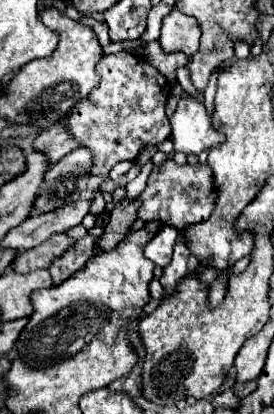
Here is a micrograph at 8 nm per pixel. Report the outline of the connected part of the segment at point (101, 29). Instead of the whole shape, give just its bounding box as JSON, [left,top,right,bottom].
[80,18,110,46]

